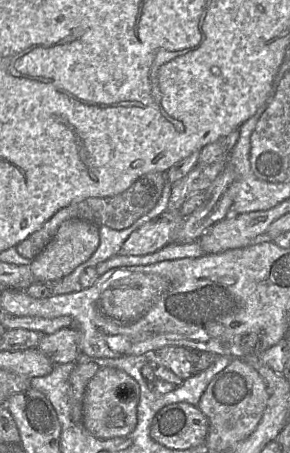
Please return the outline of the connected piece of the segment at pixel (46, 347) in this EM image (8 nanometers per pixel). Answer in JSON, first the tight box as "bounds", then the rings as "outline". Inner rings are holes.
{"bounds":[37,327,81,365],"outline":[[[72,327],[61,328],[45,334],[37,348],[42,351],[54,365],[76,362],[81,354],[79,348],[80,334]]]}

